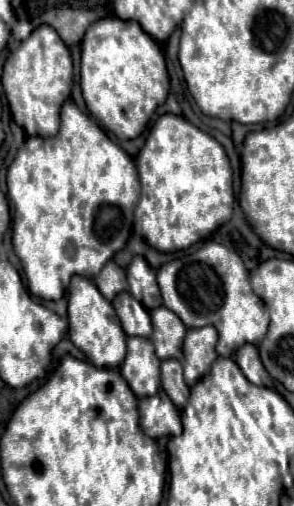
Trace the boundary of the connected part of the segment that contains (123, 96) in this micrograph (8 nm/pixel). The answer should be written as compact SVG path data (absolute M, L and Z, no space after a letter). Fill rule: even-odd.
M117 16L101 18L93 22L81 42L81 90L91 116L119 140L137 138L149 124L157 106L161 106L169 94L169 74L163 50L159 44L139 26L135 20L121 20Z

